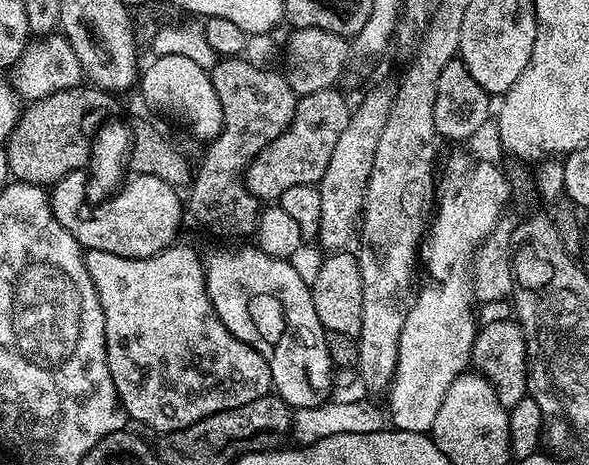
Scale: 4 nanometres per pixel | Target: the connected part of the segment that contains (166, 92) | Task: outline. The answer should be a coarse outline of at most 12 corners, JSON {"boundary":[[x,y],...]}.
{"boundary":[[159,55],[139,74],[157,114],[211,140],[223,128],[210,71]]}

